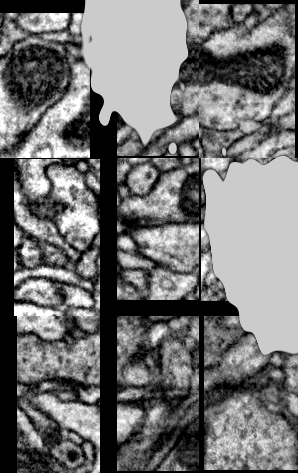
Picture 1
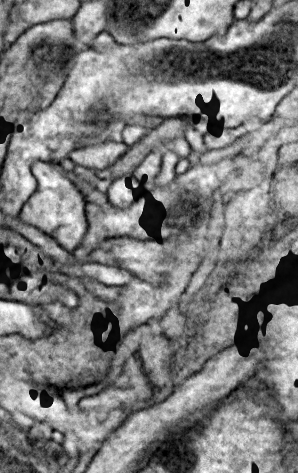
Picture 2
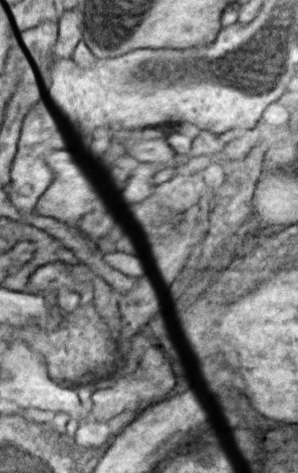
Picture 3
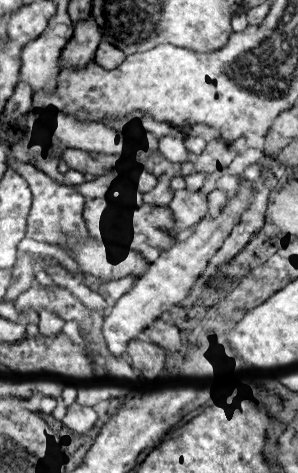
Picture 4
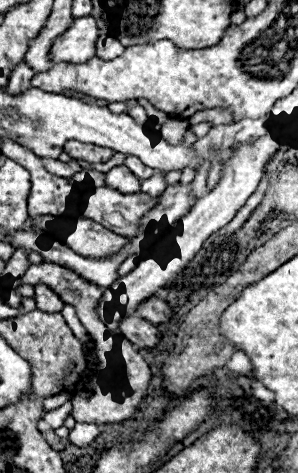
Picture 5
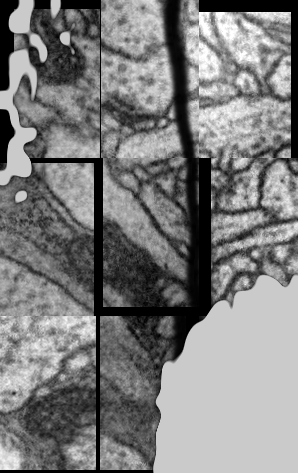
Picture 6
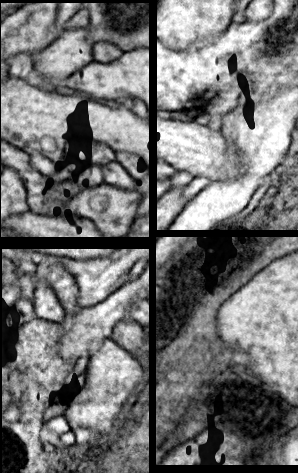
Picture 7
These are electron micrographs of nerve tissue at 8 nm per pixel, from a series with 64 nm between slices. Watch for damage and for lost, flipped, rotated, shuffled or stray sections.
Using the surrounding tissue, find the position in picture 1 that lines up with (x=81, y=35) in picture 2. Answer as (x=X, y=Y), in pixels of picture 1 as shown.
(x=72, y=47)

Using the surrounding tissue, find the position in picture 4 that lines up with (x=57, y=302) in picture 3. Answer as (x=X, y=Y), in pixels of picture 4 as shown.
(x=40, y=329)

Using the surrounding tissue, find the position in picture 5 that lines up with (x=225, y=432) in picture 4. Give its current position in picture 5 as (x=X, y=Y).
(x=225, y=454)

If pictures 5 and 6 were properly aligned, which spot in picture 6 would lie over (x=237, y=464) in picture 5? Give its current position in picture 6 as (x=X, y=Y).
(x=74, y=460)

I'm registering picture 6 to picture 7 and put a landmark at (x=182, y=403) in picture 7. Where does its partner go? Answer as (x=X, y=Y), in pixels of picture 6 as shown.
(x=133, y=407)

